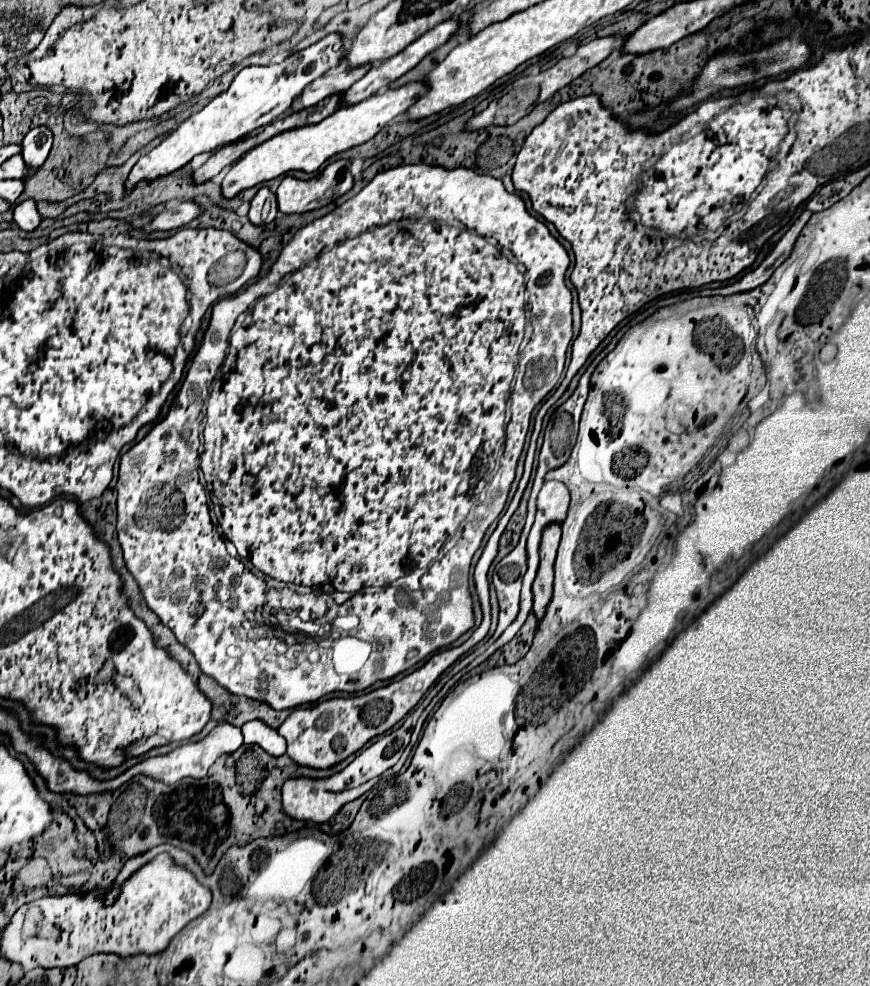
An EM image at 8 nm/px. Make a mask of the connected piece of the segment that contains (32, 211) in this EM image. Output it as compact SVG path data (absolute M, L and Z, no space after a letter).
M26 199L26 201L18 203L18 205L14 207L14 221L16 221L18 227L24 229L24 231L36 229L41 223L41 218L35 201Z

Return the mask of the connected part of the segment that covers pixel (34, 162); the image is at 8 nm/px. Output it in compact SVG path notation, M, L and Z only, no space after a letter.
M46 125L34 127L26 133L26 137L22 141L22 157L30 171L36 171L36 167L40 167L44 163L44 159L50 153L52 139L54 139L52 129Z

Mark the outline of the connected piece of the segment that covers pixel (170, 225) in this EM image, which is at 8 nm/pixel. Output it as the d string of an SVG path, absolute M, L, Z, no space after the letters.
M184 201L174 209L164 209L150 225L146 225L146 231L170 231L170 229L180 229L184 225L188 225L192 219L196 219L202 213L202 207L194 201Z

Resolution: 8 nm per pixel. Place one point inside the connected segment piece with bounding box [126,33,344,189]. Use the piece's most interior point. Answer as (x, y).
(259, 94)

